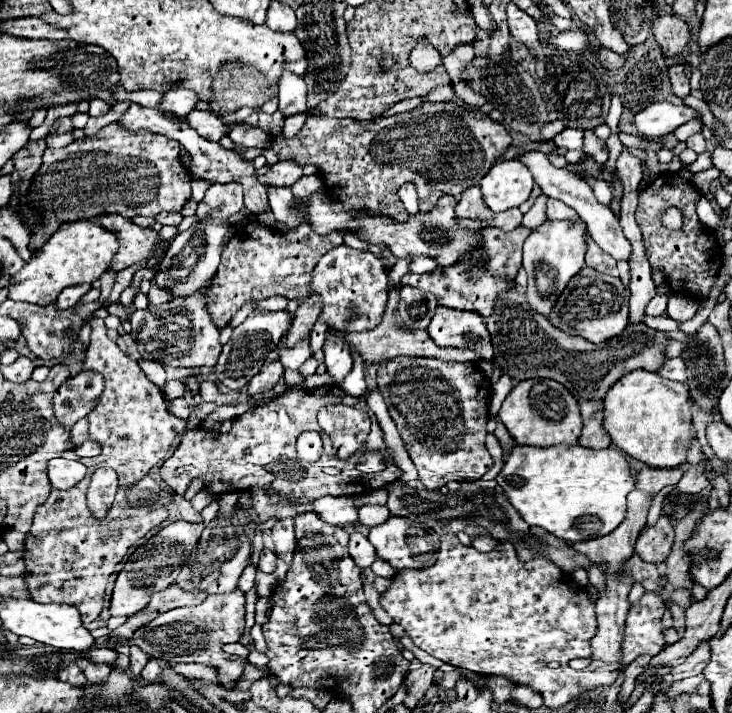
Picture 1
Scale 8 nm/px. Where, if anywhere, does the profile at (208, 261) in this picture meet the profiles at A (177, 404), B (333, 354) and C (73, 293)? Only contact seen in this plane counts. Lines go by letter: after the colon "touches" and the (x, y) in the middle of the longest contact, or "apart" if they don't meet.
A: apart
B: apart
C: apart

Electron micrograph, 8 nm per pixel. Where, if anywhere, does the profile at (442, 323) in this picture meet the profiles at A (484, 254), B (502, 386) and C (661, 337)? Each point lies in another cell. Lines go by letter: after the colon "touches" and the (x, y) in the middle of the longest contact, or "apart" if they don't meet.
A: touches (463, 309)
B: apart
C: touches (487, 328)

